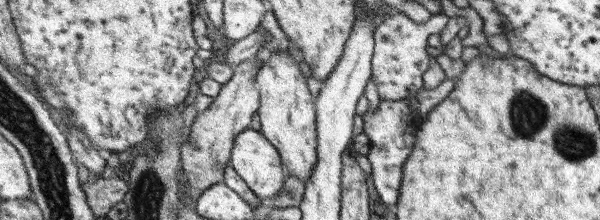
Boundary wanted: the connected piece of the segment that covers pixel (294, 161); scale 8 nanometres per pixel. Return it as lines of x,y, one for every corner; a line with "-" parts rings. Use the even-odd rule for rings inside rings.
288,50
267,53
255,83
262,96
259,111
260,132
263,132
278,148
289,175
306,182
311,177
314,167
318,165
316,163
318,112
314,107
314,97
308,91
306,77
300,71
300,65
294,61

